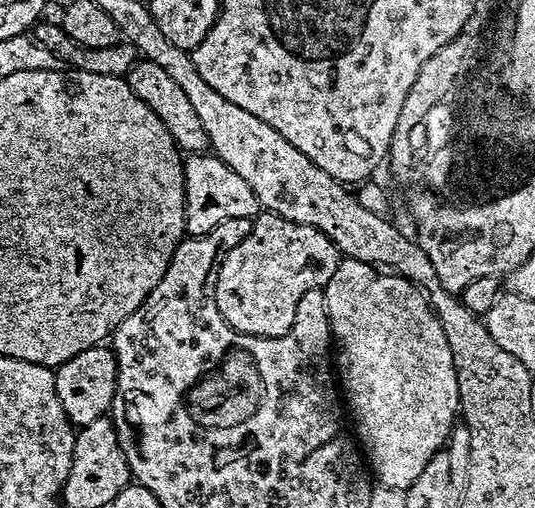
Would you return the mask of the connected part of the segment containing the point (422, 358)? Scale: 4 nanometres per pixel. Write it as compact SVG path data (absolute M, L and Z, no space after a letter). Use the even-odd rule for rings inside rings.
M351 258L339 261L332 280L324 289L330 317L330 329L333 341L336 343L336 374L340 379L340 390L344 395L345 405L347 402L354 409L355 427L353 426L353 429L356 431L357 441L368 459L369 469L372 471L377 485L407 491L416 480L416 476L420 476L420 472L424 472L428 460L432 460L432 456L436 456L445 447L450 430L456 425L456 419L460 414L456 368L452 364L452 348L448 348L448 340L444 340L444 328L440 328L440 320L434 315L425 294L418 287L412 285L407 278L400 278L393 272L383 272L369 262Z

